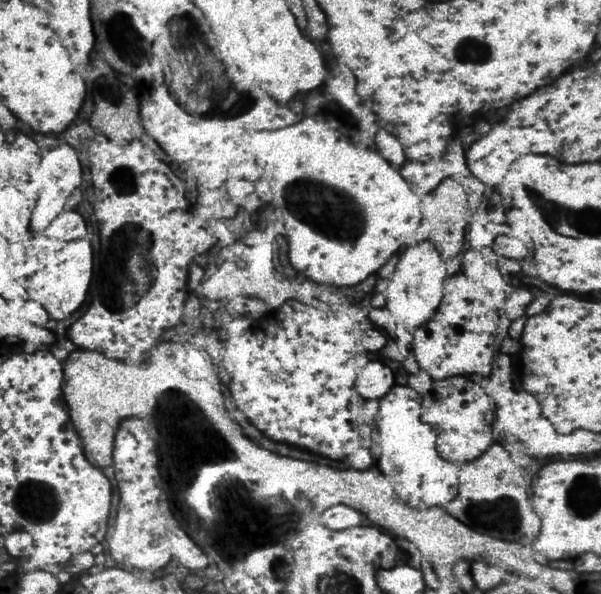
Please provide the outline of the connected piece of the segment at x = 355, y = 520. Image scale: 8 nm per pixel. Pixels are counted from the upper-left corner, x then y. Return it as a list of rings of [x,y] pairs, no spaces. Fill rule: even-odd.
[[[338,504],[338,506],[332,506],[326,512],[322,512],[320,522],[332,530],[344,530],[350,526],[360,526],[364,522],[364,516],[350,506]]]

